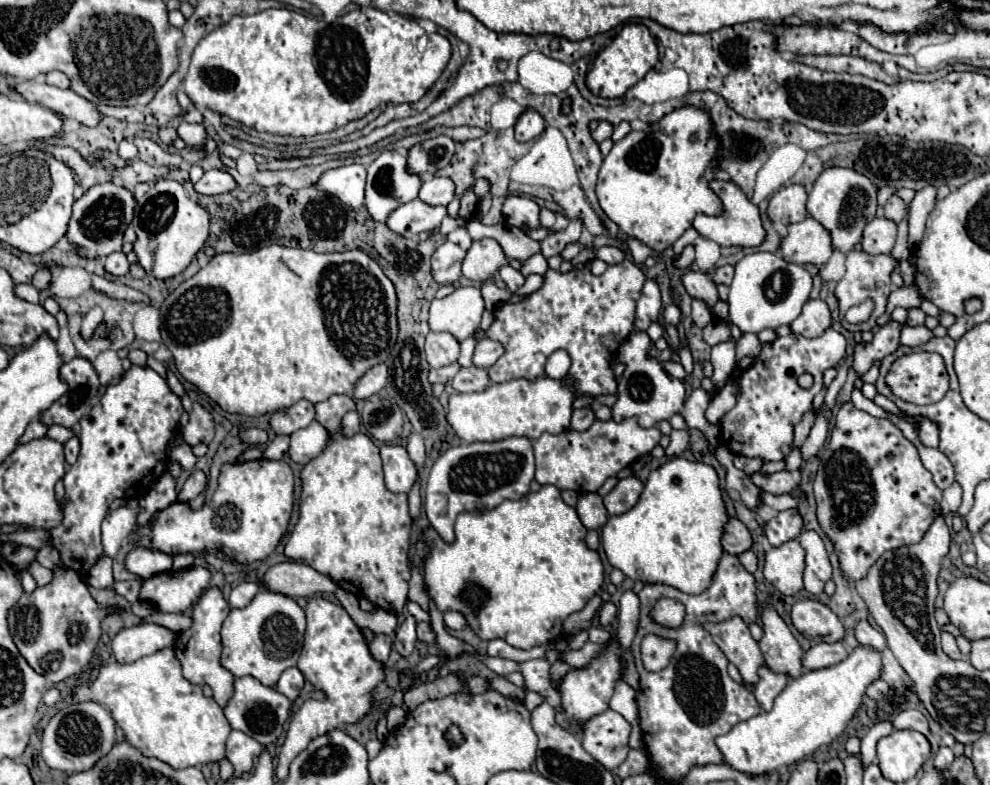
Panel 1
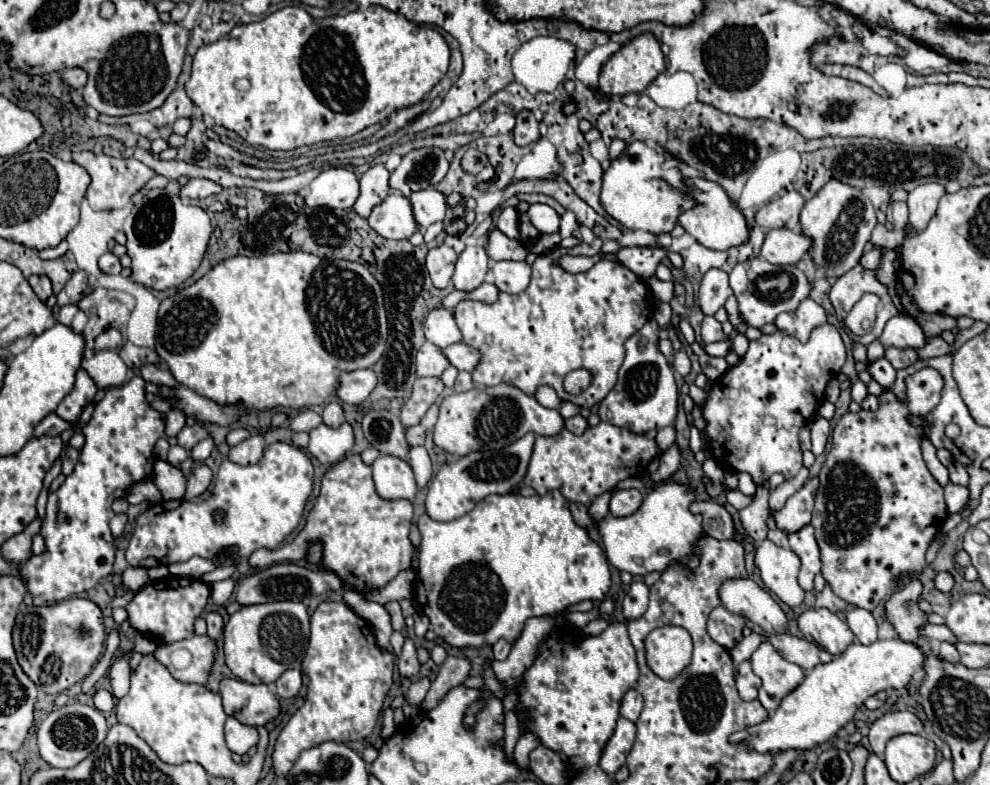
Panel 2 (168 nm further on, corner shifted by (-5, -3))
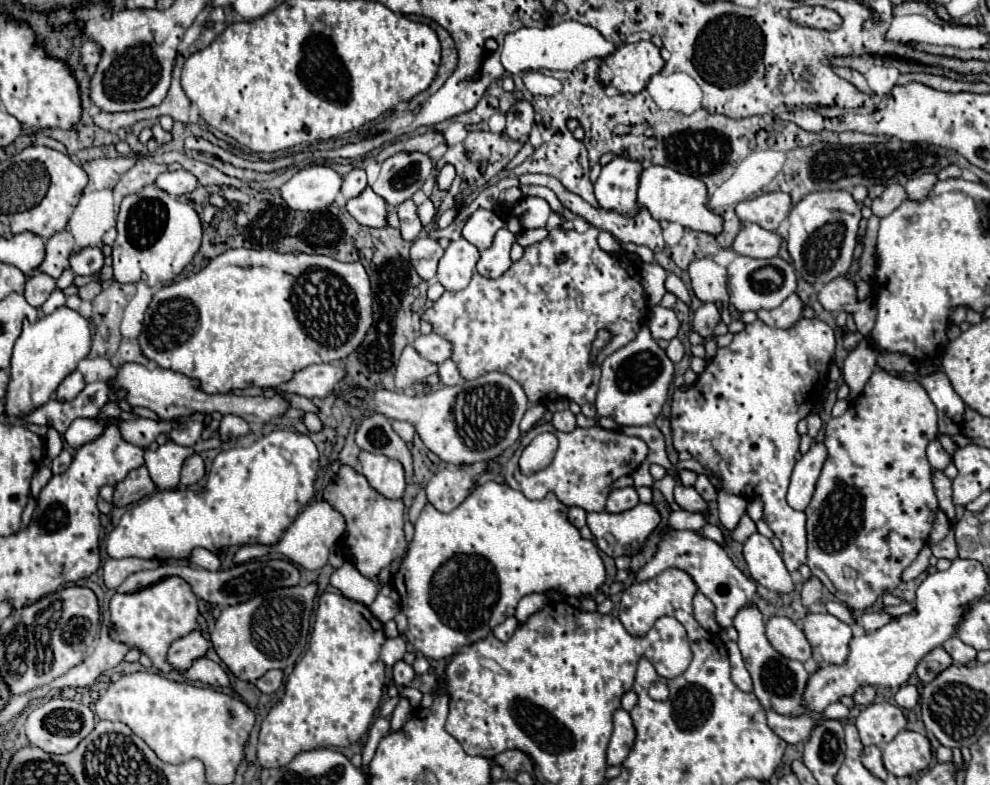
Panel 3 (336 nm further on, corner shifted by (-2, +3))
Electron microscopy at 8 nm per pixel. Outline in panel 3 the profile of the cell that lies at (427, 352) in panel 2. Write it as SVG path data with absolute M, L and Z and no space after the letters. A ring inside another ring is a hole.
M406 346L400 356L400 364L396 368L396 386L410 388L414 382L424 380L436 372L438 366L434 362L426 362L426 358L422 358L418 350L414 350L414 346Z

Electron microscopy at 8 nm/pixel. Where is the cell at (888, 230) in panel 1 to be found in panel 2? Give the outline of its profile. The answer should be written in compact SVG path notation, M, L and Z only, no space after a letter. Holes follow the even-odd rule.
M873 248L871 252L867 252L867 254L861 256L861 262L859 264L863 268L867 268L867 270L877 270L879 262L881 262L881 248Z

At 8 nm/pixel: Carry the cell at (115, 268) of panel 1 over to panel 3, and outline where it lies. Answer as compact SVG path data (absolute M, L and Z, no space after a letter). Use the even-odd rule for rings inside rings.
M84 248L70 256L70 268L80 276L94 276L104 266L104 254L100 248Z

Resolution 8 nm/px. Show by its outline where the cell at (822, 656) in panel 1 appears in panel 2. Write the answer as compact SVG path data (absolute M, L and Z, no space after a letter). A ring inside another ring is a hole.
M775 634L769 636L769 642L775 646L775 650L787 660L793 662L797 666L801 666L803 670L813 670L819 662L829 662L833 660L833 656L829 652L825 652L823 648L819 648L813 642L807 642L805 638L797 638L791 634Z

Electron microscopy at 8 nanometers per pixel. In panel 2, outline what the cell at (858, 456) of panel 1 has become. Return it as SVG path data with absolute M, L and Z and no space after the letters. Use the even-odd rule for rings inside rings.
M923 368L919 372L915 372L913 376L909 376L907 380L907 400L899 400L891 390L883 390L877 400L879 400L879 408L875 412L871 410L859 410L857 414L851 414L847 412L845 416L839 418L839 422L835 424L833 428L833 444L831 444L831 450L827 454L827 460L819 472L819 490L817 490L817 498L815 498L815 510L813 510L813 528L815 528L815 540L819 544L819 550L821 550L821 574L823 578L827 580L827 584L831 586L831 590L845 602L857 606L857 608L865 608L865 610L875 610L875 606L891 592L895 592L901 584L903 578L907 576L913 576L913 574L919 574L927 562L925 562L925 552L929 548L929 544L933 542L935 534L939 532L941 524L945 522L947 518L947 508L945 508L945 500L943 500L943 488L937 484L937 480L931 476L931 472L927 470L925 462L923 462L923 456L921 456L921 438L927 436L929 432L929 426L915 426L909 422L911 416L921 416L921 418L927 418L927 414L933 410L933 406L937 406L937 400L941 398L941 376L937 376L937 372L933 372L933 368Z

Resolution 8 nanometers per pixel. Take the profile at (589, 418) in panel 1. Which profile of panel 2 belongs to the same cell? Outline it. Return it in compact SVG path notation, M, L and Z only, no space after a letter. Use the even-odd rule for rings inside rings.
M577 414L577 416L565 420L565 428L567 428L569 432L573 432L573 434L581 434L581 432L585 432L585 428L587 428L587 420L585 420L581 414Z

